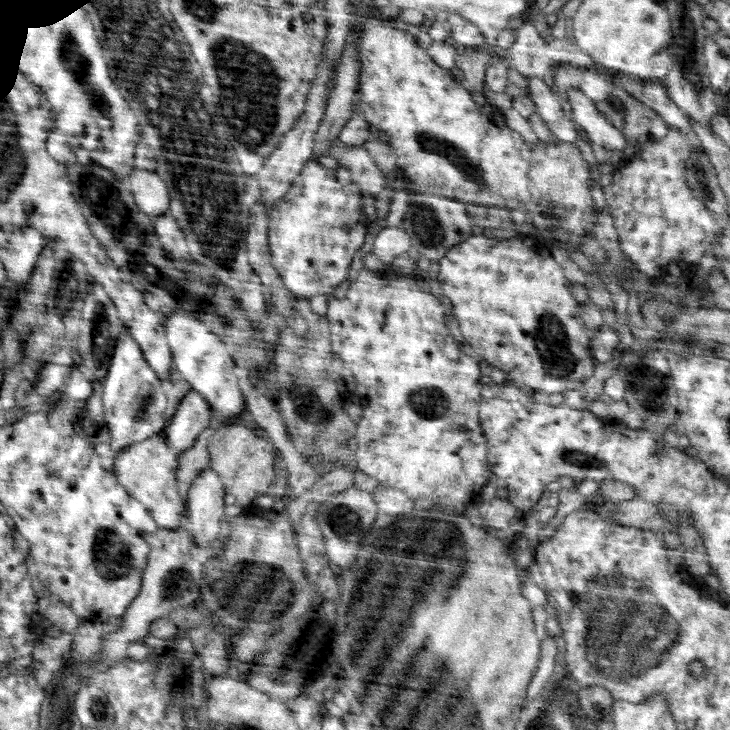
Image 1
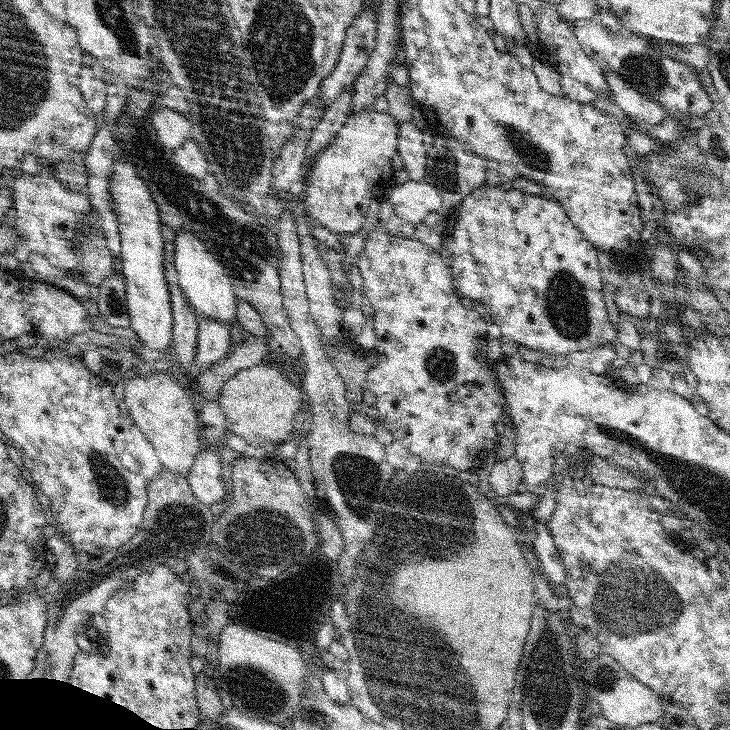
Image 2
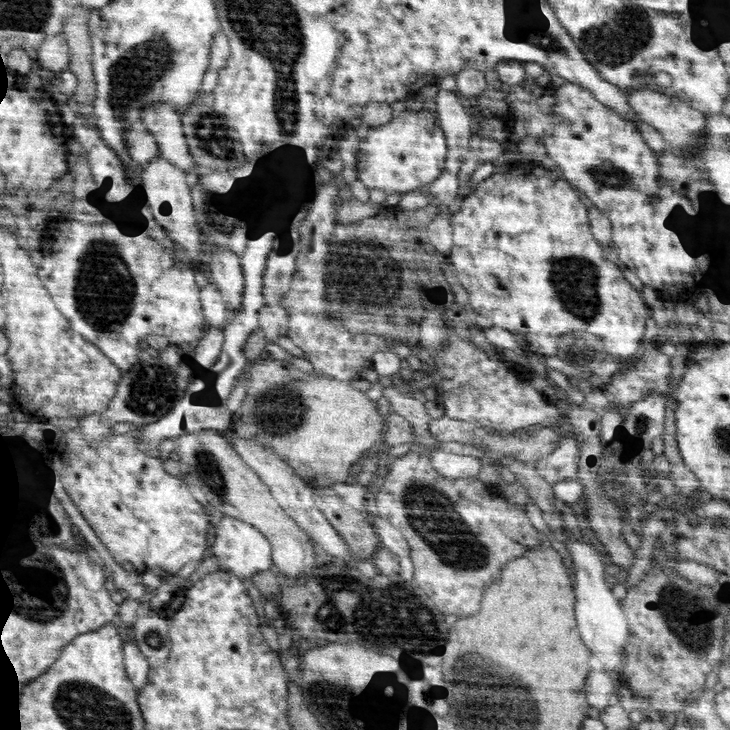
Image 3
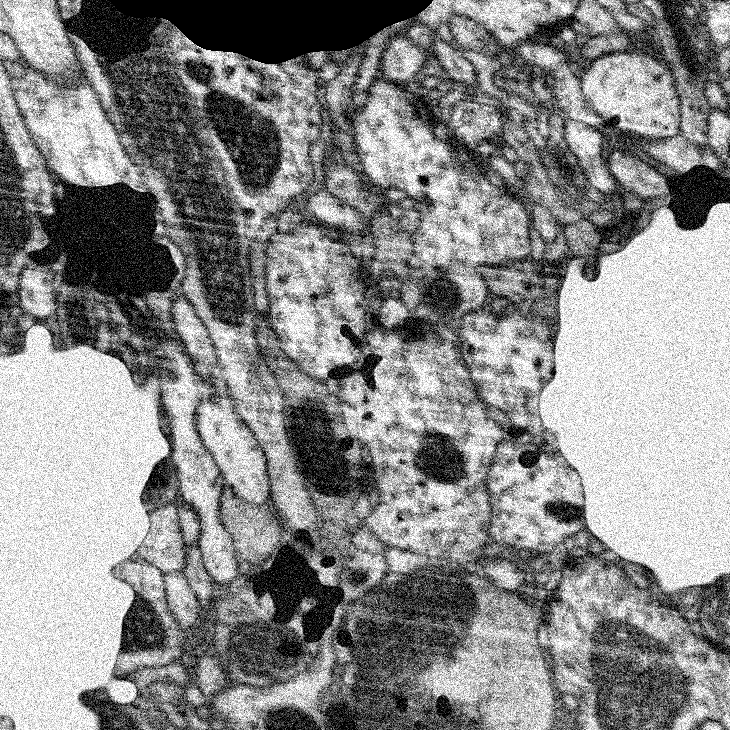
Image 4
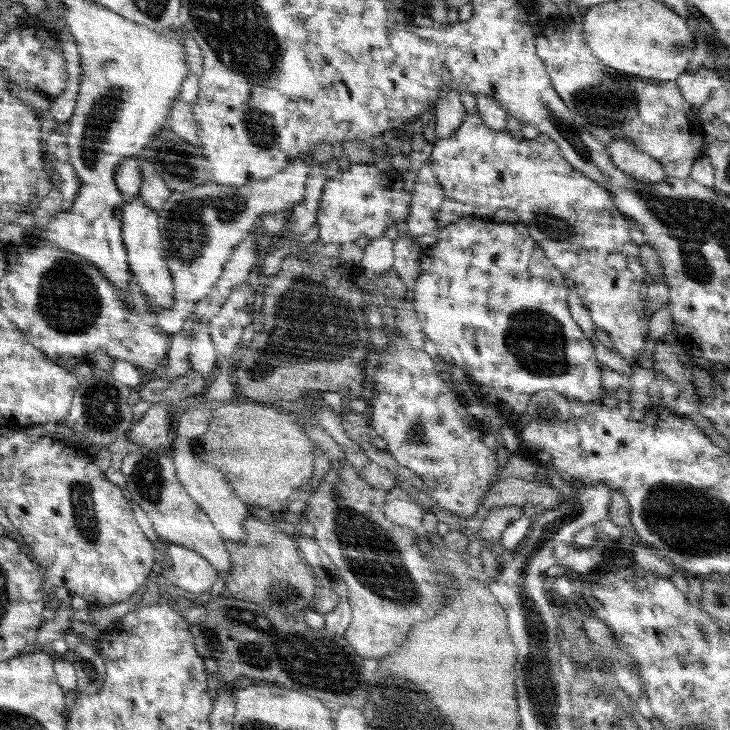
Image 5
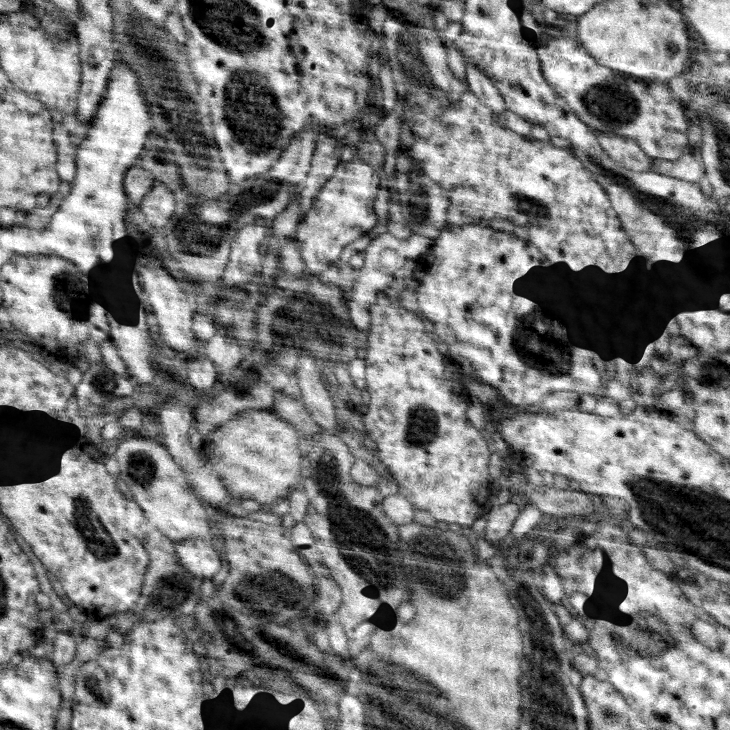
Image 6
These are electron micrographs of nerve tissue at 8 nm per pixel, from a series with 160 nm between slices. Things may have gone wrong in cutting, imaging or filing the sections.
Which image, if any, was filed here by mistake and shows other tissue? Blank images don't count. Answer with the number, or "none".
none

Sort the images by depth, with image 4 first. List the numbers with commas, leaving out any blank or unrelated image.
4, 1, 2, 6, 5, 3

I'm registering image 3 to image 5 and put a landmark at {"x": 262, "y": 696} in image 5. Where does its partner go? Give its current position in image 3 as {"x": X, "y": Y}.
{"x": 331, "y": 660}

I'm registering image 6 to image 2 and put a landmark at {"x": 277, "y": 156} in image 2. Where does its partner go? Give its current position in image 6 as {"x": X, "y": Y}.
{"x": 253, "y": 211}

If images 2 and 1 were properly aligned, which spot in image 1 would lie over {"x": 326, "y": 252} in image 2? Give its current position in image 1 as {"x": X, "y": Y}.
{"x": 307, "y": 304}

